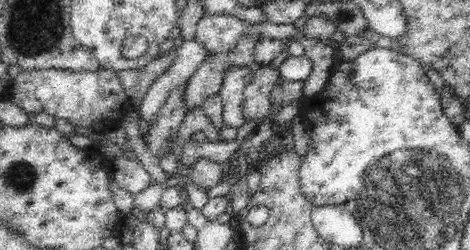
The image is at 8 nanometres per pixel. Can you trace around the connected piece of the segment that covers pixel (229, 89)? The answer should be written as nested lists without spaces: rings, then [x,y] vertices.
[[[232,66],[226,76],[218,94],[223,102],[223,122],[226,127],[239,128],[243,126],[244,91],[248,81],[253,77],[248,66]]]

